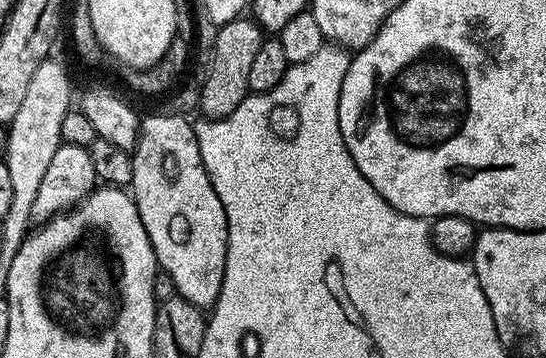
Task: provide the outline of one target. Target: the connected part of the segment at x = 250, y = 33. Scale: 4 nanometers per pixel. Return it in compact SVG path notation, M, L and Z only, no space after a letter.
M238 17L218 26L214 57L201 91L199 111L204 118L222 119L235 113L235 109L239 109L241 102L251 94L247 76L251 74L251 64L259 54L262 38L262 29L252 17Z

